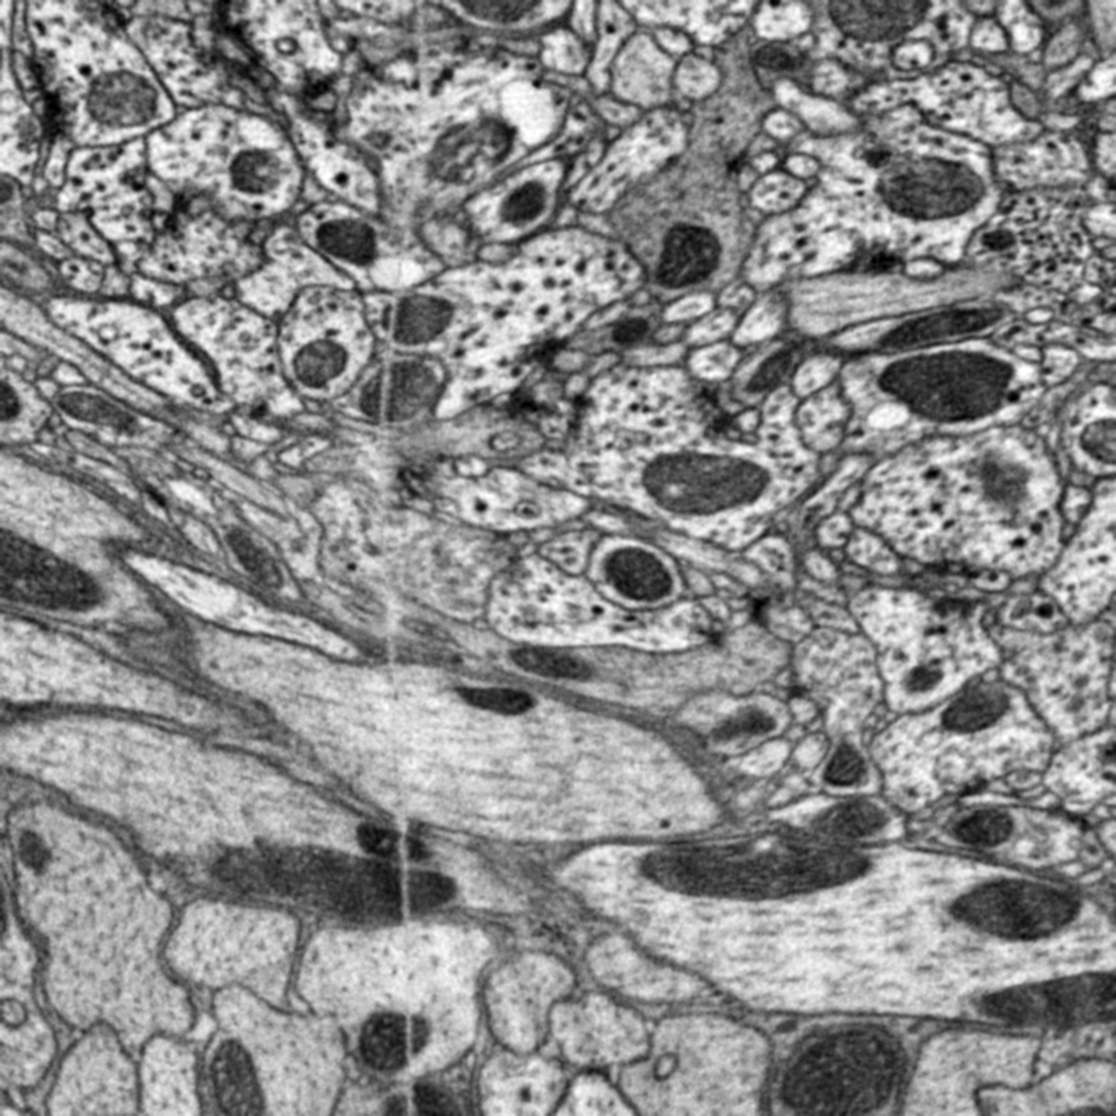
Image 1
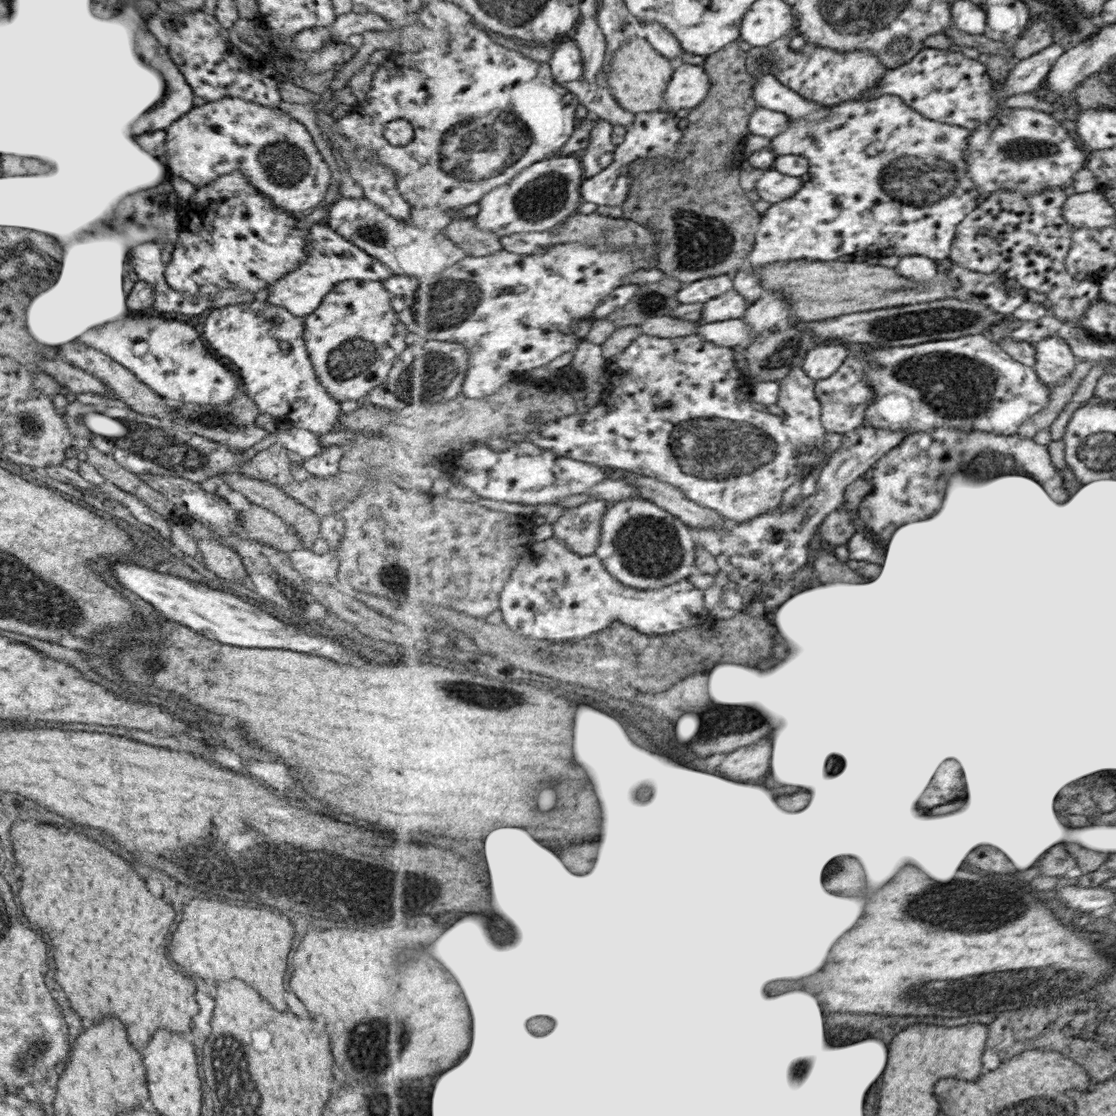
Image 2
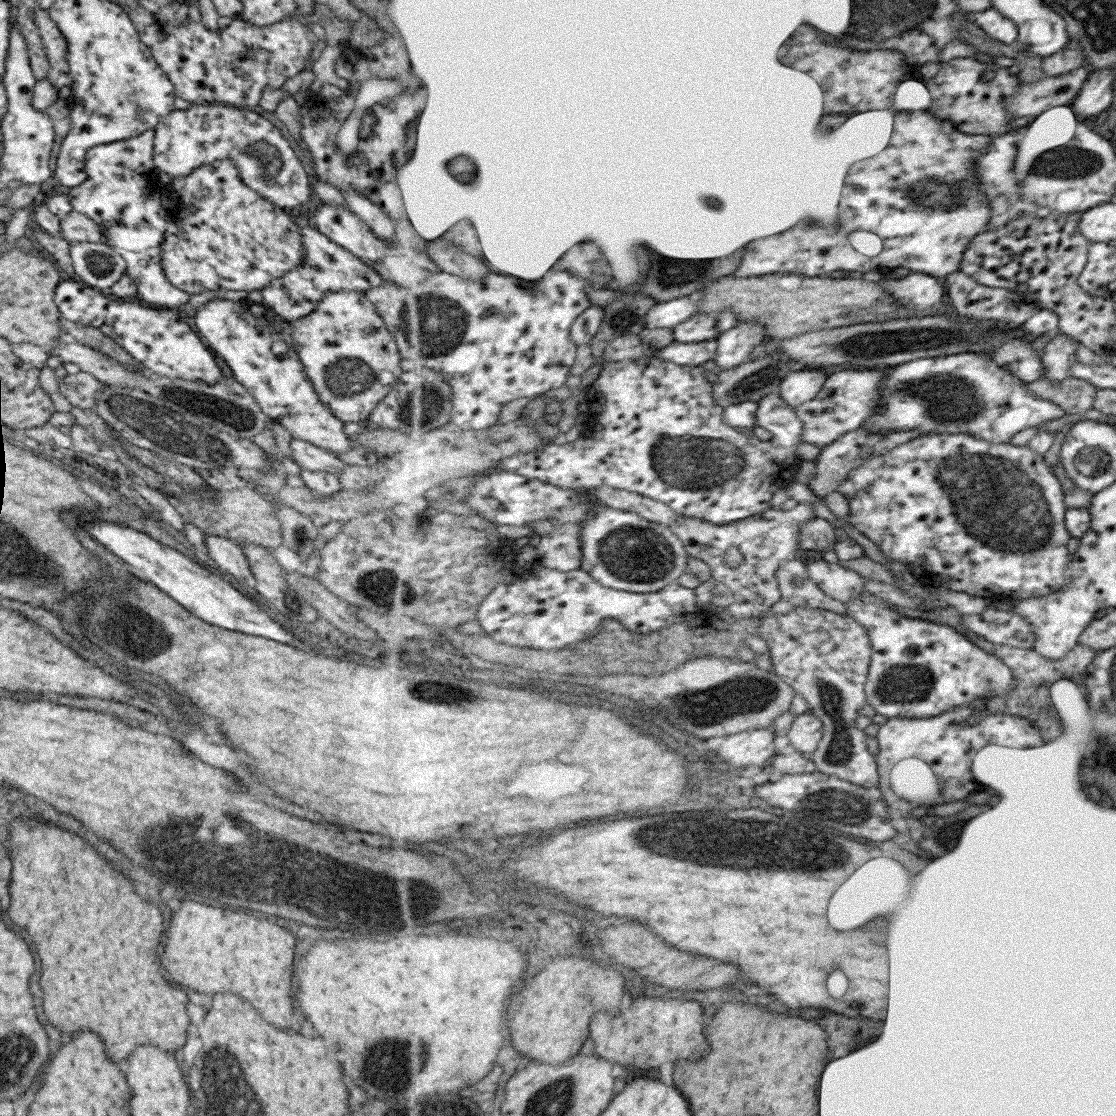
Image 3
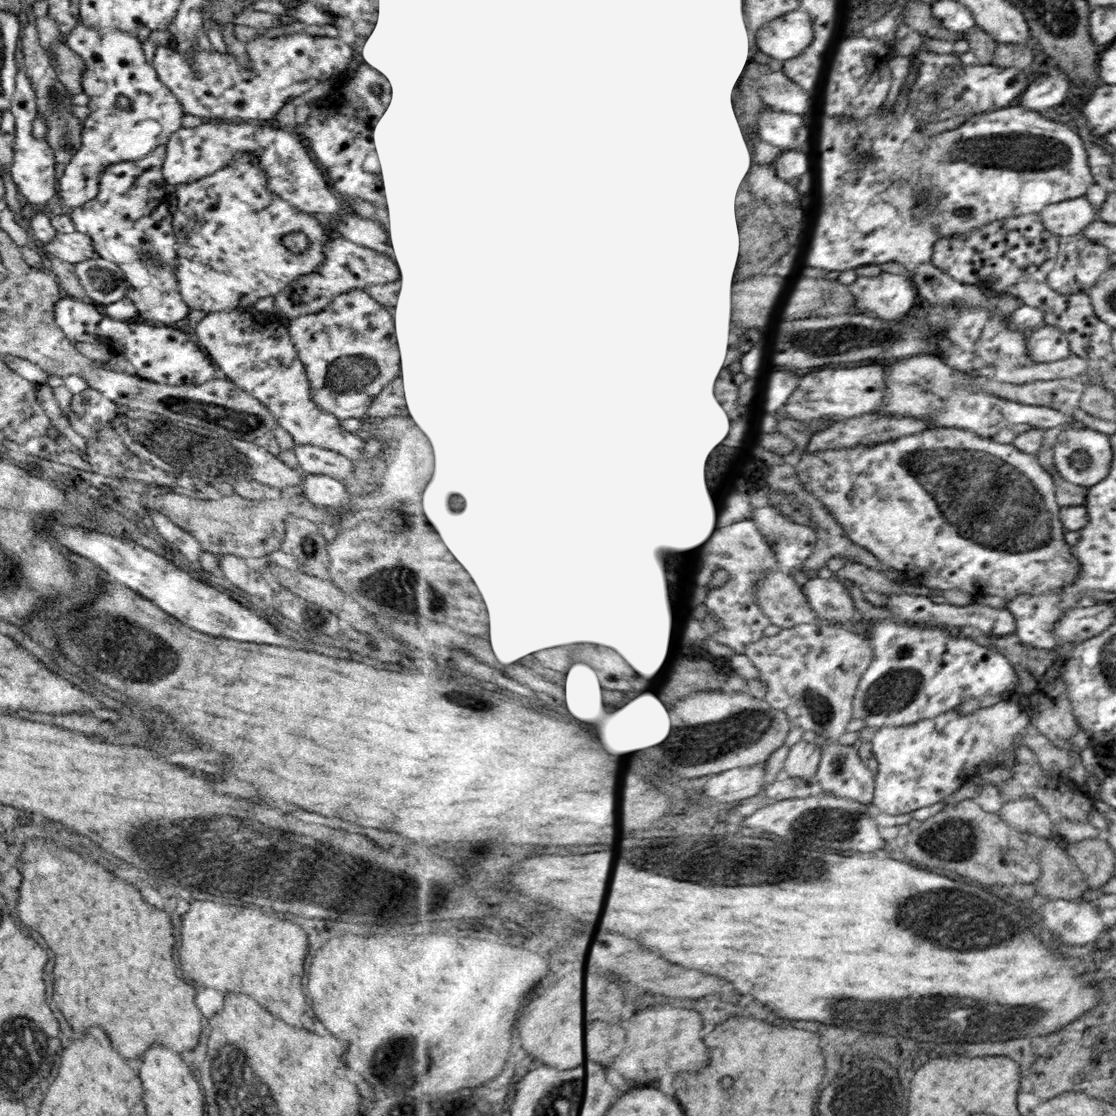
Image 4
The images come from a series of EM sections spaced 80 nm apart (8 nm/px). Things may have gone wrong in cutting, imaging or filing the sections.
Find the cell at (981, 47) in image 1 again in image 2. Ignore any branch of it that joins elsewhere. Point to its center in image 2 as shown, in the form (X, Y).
(967, 17)

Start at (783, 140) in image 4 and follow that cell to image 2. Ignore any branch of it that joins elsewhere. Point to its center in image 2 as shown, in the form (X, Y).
(768, 123)

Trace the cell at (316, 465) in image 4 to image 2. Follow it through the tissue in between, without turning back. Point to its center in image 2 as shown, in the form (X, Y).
(303, 442)

